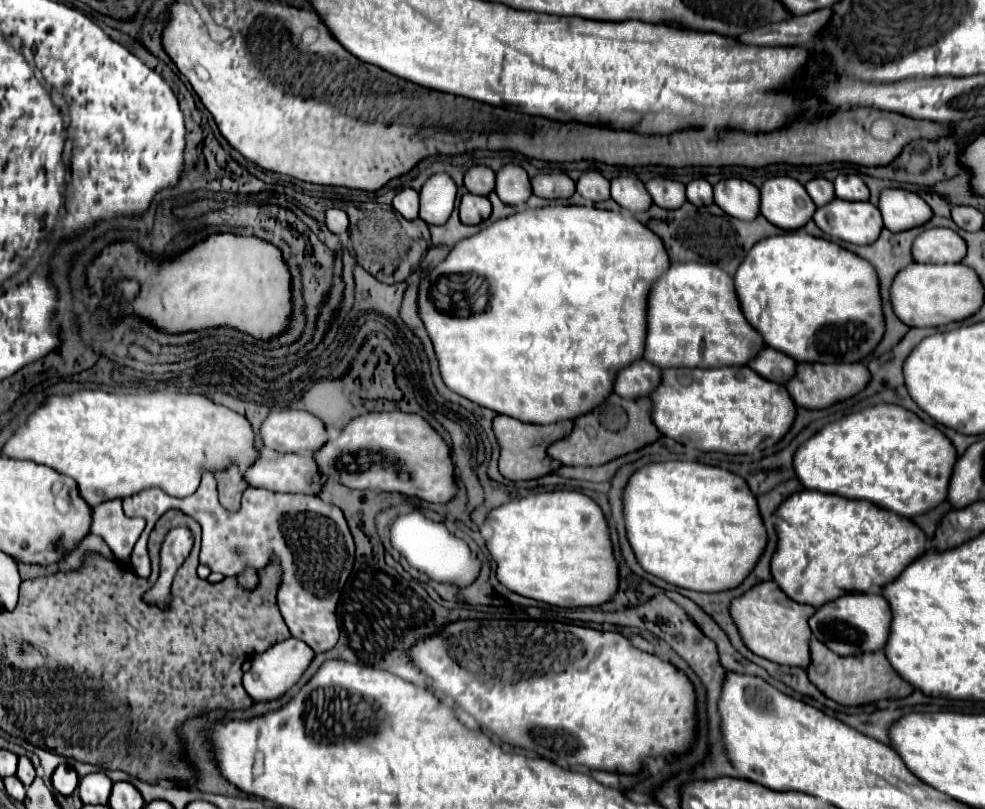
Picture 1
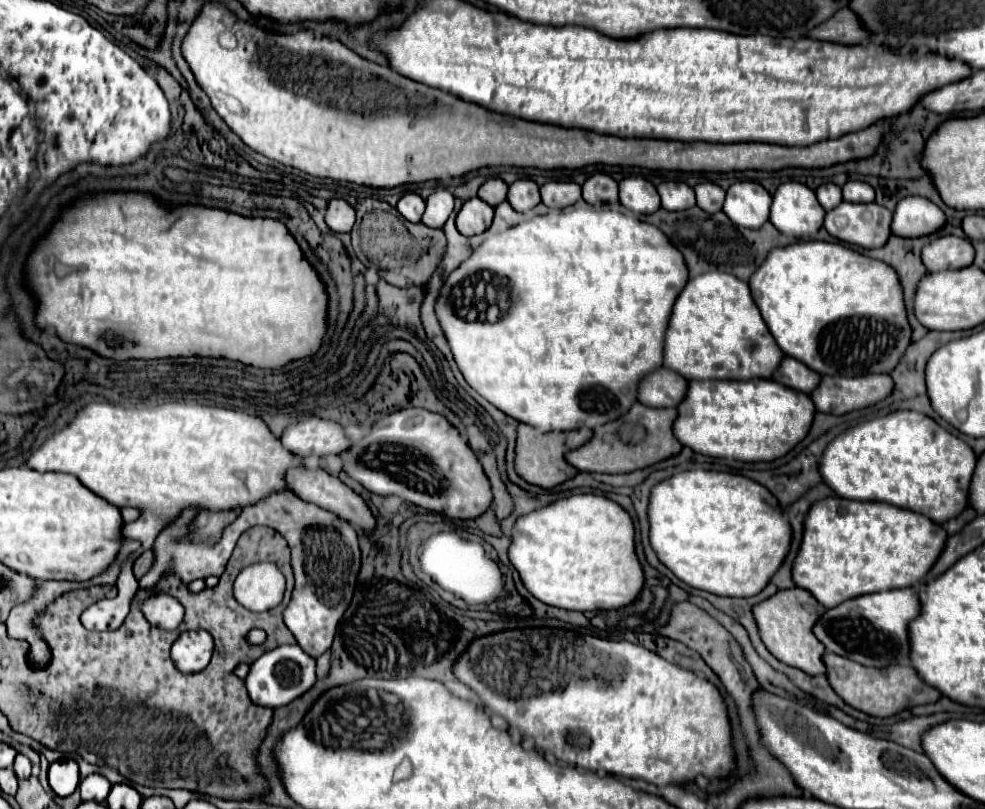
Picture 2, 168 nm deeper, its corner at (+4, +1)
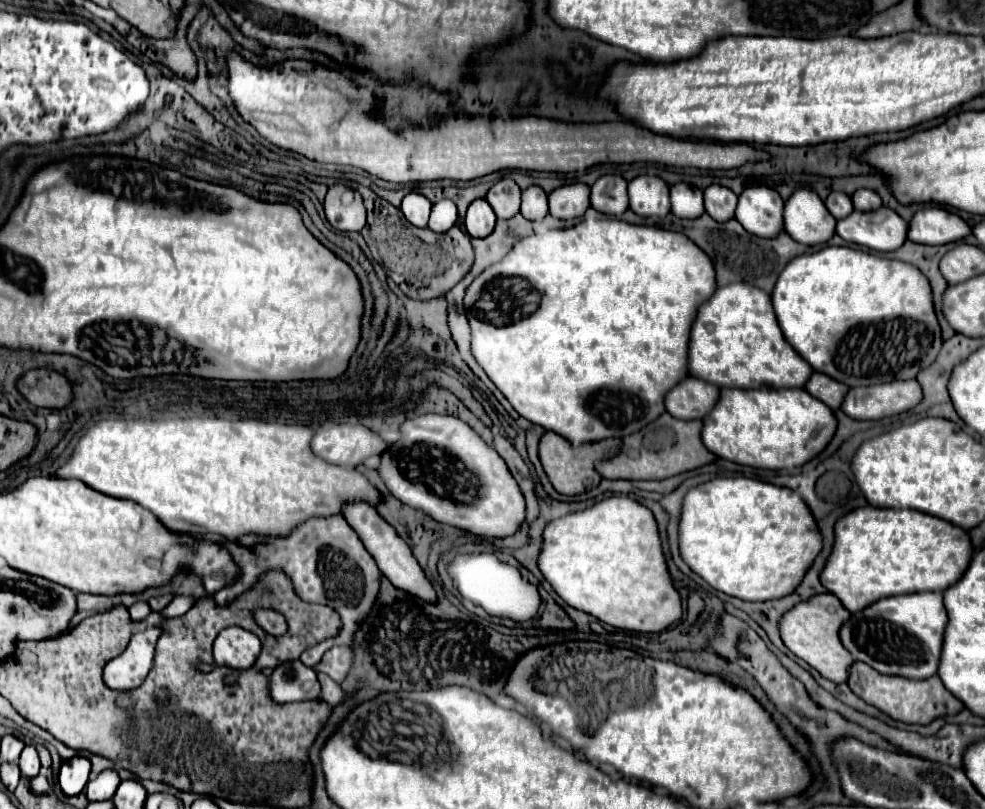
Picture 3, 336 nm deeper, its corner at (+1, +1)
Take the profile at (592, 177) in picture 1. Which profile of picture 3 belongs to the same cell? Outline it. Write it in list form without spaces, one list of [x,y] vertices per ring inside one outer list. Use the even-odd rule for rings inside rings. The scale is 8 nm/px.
[[[601,176],[591,186],[591,206],[609,216],[621,216],[629,204],[627,204],[627,182],[621,176]]]

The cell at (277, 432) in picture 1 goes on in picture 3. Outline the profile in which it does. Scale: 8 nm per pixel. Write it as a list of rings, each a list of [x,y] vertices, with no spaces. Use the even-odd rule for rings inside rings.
[[[337,424],[319,430],[313,436],[311,448],[319,458],[331,464],[355,468],[369,456],[381,456],[389,444],[361,424]]]

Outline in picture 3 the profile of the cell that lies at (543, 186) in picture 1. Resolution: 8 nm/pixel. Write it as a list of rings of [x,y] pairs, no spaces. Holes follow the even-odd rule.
[[[569,184],[553,190],[549,194],[549,212],[553,218],[571,220],[585,214],[589,208],[589,186],[587,184]]]

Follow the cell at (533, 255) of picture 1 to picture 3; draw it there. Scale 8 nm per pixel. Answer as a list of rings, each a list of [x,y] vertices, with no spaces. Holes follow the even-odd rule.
[[[599,218],[589,222],[579,222],[565,230],[541,230],[527,238],[521,238],[509,256],[501,262],[489,266],[467,290],[465,308],[471,324],[473,340],[471,350],[477,362],[483,366],[487,376],[505,394],[511,406],[529,422],[553,430],[573,444],[599,442],[605,438],[625,438],[639,432],[665,412],[665,394],[685,380],[687,374],[687,332],[691,332],[691,320],[695,320],[695,308],[715,292],[715,268],[711,258],[681,232],[671,232],[653,226],[635,226],[617,218]]]

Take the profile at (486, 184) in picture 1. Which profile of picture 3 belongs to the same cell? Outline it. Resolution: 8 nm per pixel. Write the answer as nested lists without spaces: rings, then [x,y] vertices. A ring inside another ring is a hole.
[[[503,178],[495,186],[491,186],[491,190],[487,192],[487,202],[495,210],[497,218],[505,218],[507,220],[507,218],[519,214],[521,188],[513,180]]]

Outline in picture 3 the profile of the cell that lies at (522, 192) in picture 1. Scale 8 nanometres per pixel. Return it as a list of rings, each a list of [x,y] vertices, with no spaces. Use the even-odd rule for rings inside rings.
[[[531,186],[523,190],[523,204],[521,204],[521,214],[527,216],[527,220],[543,220],[549,214],[547,206],[547,194],[539,186]]]

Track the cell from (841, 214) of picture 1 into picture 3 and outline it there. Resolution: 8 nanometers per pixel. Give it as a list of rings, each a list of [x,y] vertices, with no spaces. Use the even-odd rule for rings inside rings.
[[[891,208],[853,212],[849,218],[837,222],[837,234],[847,242],[877,252],[891,252],[901,248],[907,240],[907,222]]]

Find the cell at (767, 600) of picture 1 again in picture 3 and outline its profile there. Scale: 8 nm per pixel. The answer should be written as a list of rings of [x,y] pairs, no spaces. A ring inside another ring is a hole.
[[[819,594],[807,602],[799,602],[793,610],[789,610],[781,618],[779,622],[781,638],[791,652],[803,658],[809,666],[813,666],[823,678],[829,678],[831,682],[841,684],[841,682],[847,682],[847,672],[855,662],[853,656],[847,652],[847,648],[843,648],[839,640],[839,628],[843,626],[843,620],[847,620],[847,616],[851,614],[847,612],[847,608],[843,608],[841,600],[835,594]]]

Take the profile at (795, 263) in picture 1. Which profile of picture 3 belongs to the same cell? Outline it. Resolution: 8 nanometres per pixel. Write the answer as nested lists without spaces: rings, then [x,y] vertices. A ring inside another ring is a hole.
[[[827,246],[791,260],[781,272],[771,298],[779,326],[789,344],[815,372],[823,372],[851,388],[915,378],[923,368],[935,362],[943,346],[931,284],[907,262],[879,258],[863,250]]]

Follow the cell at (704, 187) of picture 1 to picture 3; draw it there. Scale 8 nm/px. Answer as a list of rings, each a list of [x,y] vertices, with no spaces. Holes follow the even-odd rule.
[[[713,184],[705,190],[705,210],[707,214],[711,214],[713,220],[731,220],[735,216],[735,208],[737,208],[737,196],[719,184]]]

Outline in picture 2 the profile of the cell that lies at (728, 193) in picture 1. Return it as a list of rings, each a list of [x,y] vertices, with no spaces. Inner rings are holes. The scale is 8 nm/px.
[[[736,182],[728,188],[724,212],[744,228],[760,228],[768,220],[772,196],[758,182]]]

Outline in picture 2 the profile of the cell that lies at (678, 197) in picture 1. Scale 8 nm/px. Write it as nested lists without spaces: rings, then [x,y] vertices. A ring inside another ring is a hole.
[[[662,182],[658,192],[664,210],[686,210],[696,204],[694,190],[684,182]]]

